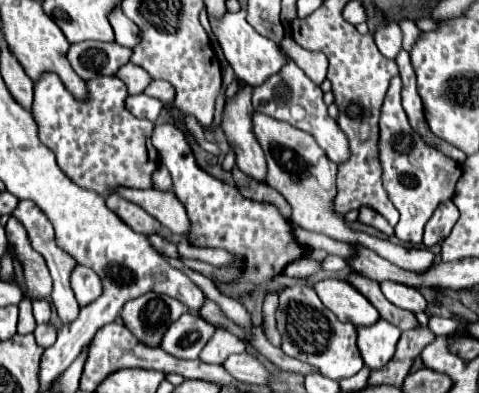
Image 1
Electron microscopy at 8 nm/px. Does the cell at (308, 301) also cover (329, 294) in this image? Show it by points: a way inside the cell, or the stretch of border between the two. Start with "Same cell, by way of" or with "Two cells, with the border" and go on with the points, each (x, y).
Two cells, with the border (314, 286), (314, 290), (323, 302), (323, 305), (333, 311), (337, 319), (357, 327)

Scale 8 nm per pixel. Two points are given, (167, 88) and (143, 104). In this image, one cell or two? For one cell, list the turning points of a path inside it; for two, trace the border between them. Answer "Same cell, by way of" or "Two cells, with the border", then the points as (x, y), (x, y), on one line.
Two cells, with the border (145, 92), (145, 95), (149, 95), (149, 97), (160, 99), (167, 107)

